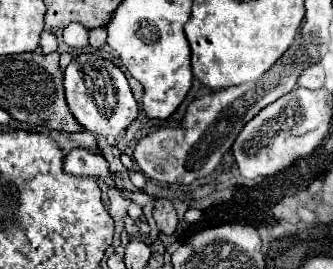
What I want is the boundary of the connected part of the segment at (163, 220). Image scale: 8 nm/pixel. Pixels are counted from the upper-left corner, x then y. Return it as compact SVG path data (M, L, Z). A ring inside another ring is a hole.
M168 198L154 200L152 216L164 234L174 234L174 230L178 226L178 216L176 216L176 210Z

